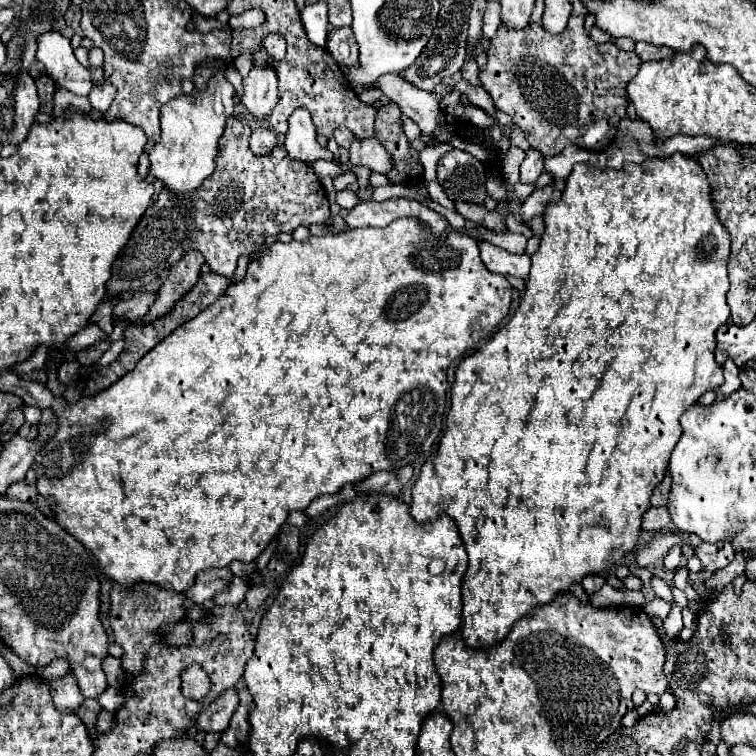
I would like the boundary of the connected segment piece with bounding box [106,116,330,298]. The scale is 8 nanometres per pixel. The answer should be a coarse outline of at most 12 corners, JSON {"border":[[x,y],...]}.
{"border":[[228,118],[216,170],[162,188],[112,264],[134,294],[190,250],[232,278],[268,236],[322,224],[312,166],[256,156]]}

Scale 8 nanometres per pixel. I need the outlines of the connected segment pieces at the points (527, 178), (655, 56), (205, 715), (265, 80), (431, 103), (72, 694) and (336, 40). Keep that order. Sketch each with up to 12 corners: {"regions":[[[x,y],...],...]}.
{"regions":[[[530,148],[520,166],[520,180],[534,184],[544,170],[544,156]],[[636,42],[634,52],[640,60],[670,58],[674,50]],[[234,688],[198,716],[198,730],[224,732],[238,708]],[[252,66],[242,102],[260,124],[278,102],[272,66]],[[400,74],[378,78],[372,88],[396,102],[402,114],[430,134],[442,100]],[[74,674],[48,680],[60,712],[78,710],[84,696]],[[336,28],[328,36],[338,64],[358,66],[358,44],[352,28]]]}

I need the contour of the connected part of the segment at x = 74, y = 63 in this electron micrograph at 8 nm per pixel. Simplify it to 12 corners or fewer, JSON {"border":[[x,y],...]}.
{"border":[[58,32],[42,34],[36,58],[62,88],[88,96],[92,82]]}

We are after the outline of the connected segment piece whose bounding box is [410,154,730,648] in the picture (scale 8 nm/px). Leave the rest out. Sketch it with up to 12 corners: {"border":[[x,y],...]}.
{"border":[[684,154],[576,164],[412,516],[462,636],[634,550],[724,382]]}

